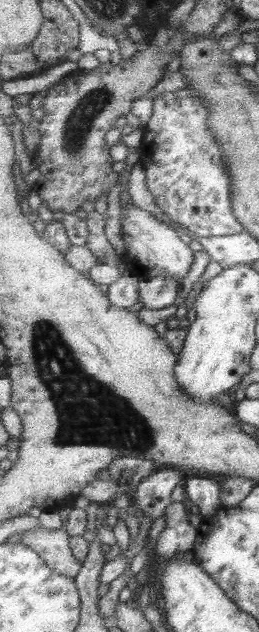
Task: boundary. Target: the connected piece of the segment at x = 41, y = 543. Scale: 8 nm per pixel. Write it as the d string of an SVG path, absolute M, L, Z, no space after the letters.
M38 527L34 530L24 531L22 534L22 542L38 551L58 574L76 579L84 565L74 555L71 540L72 536L68 533L67 528L46 530L46 528Z

